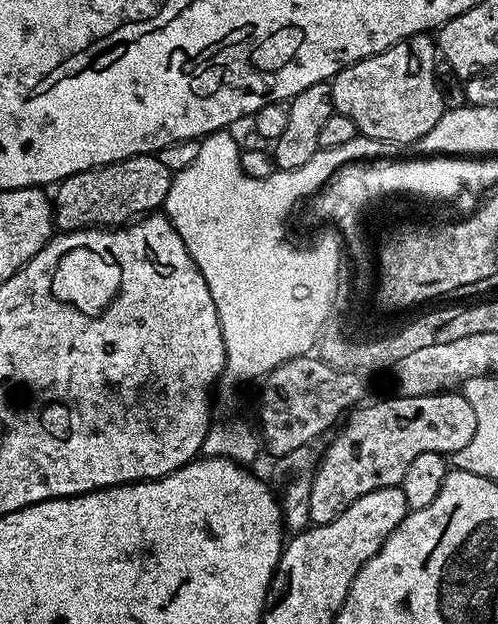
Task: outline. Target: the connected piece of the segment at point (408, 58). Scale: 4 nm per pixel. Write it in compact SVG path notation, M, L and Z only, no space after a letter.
M432 35L395 42L395 46L355 62L333 77L333 111L351 118L362 136L394 146L412 146L439 122L447 107L442 85L437 85L437 64L439 68L439 53Z

